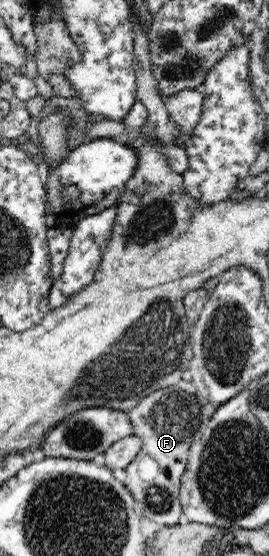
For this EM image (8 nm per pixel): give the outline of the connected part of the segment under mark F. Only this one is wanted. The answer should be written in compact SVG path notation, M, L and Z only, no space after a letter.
M180 380L174 386L155 390L142 398L128 413L134 425L134 435L142 439L143 445L136 458L125 468L124 484L133 498L142 504L146 518L162 527L178 525L184 521L179 490L187 467L189 448L198 442L202 434L202 426L206 426L206 422L202 422L202 402L198 401L195 385L192 381Z

